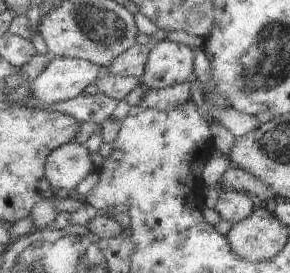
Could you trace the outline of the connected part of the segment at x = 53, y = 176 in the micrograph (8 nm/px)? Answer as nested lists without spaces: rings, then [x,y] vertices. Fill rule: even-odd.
[[[71,142],[49,155],[45,170],[54,191],[74,193],[74,189],[96,168],[89,153],[87,147]]]

